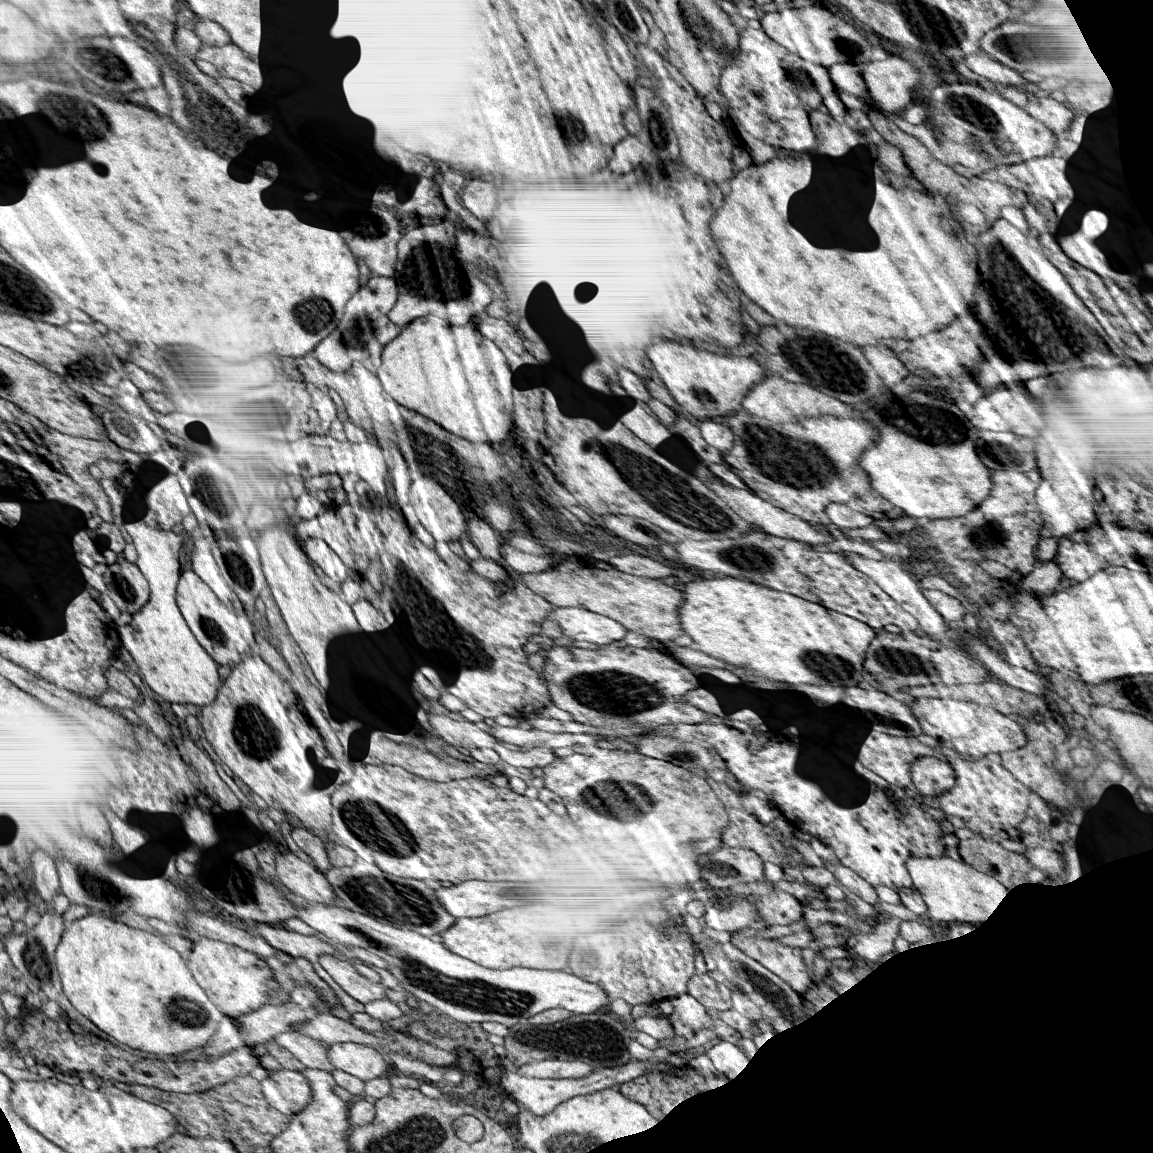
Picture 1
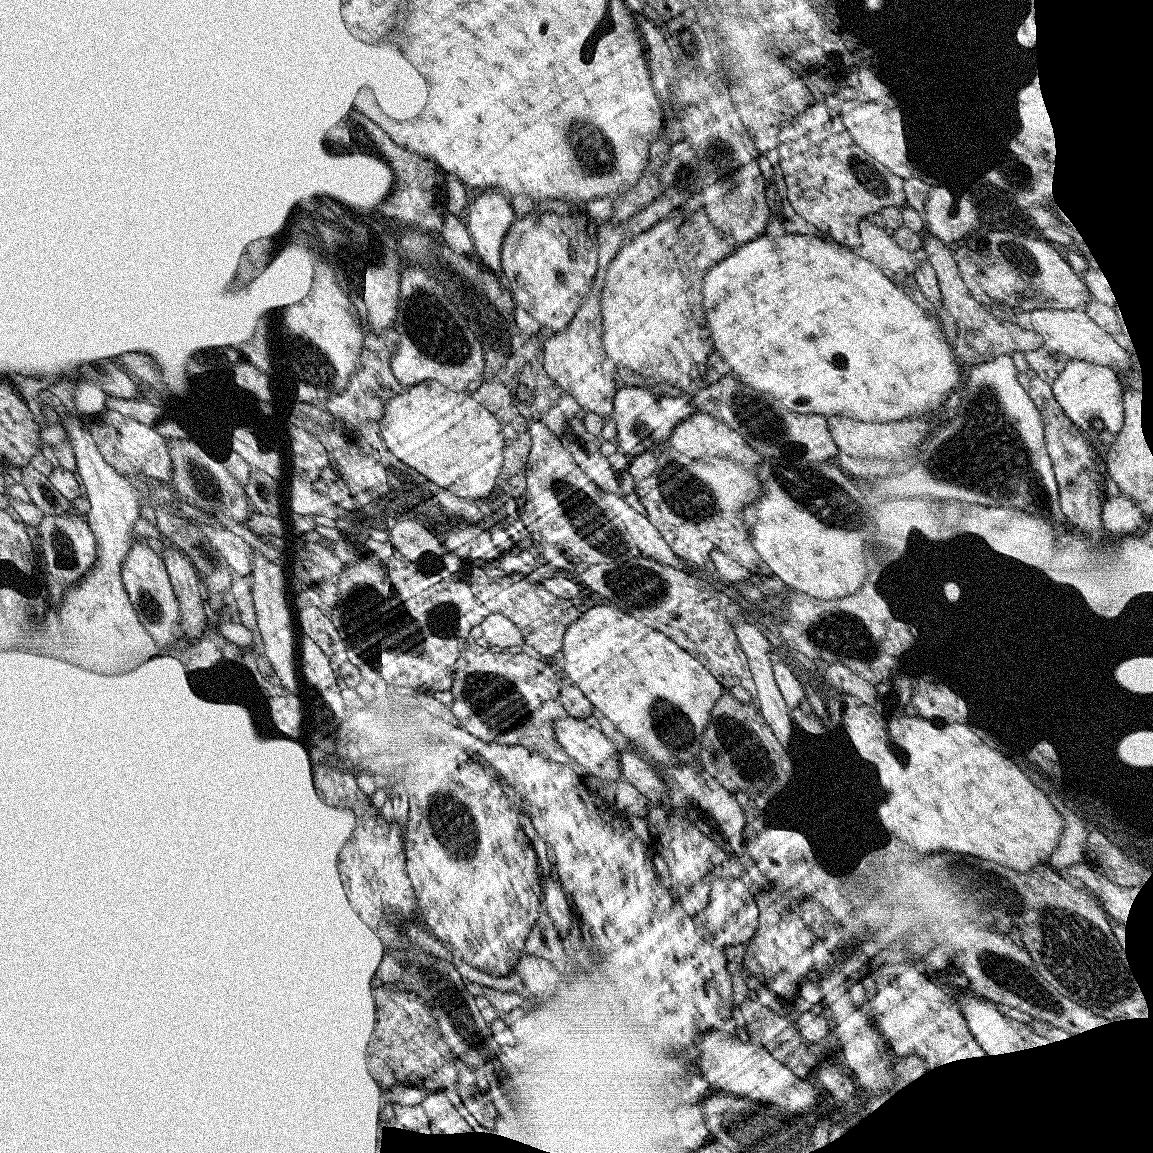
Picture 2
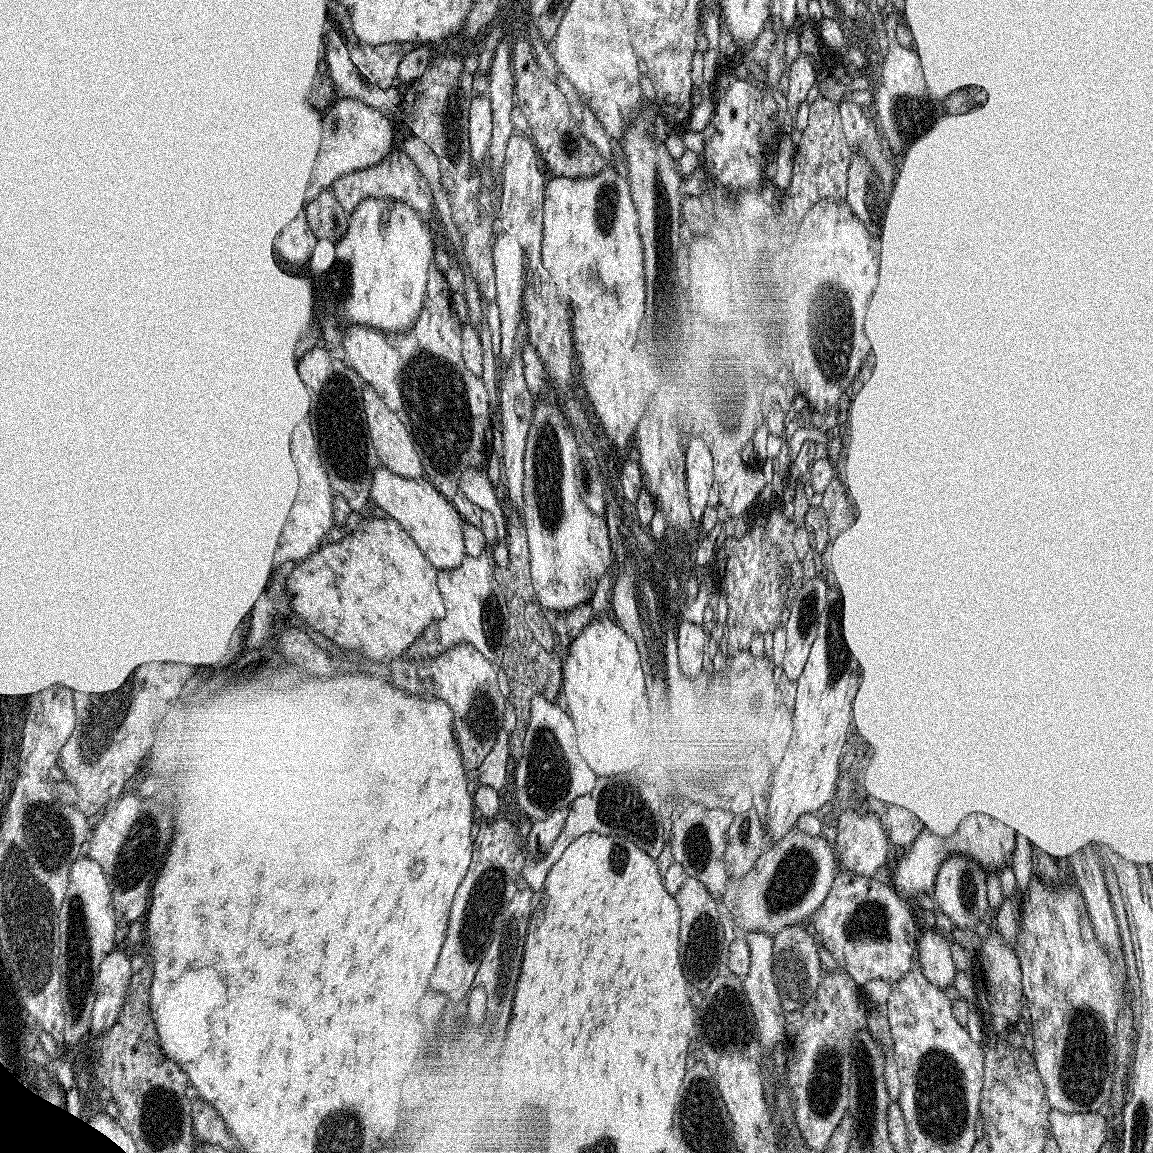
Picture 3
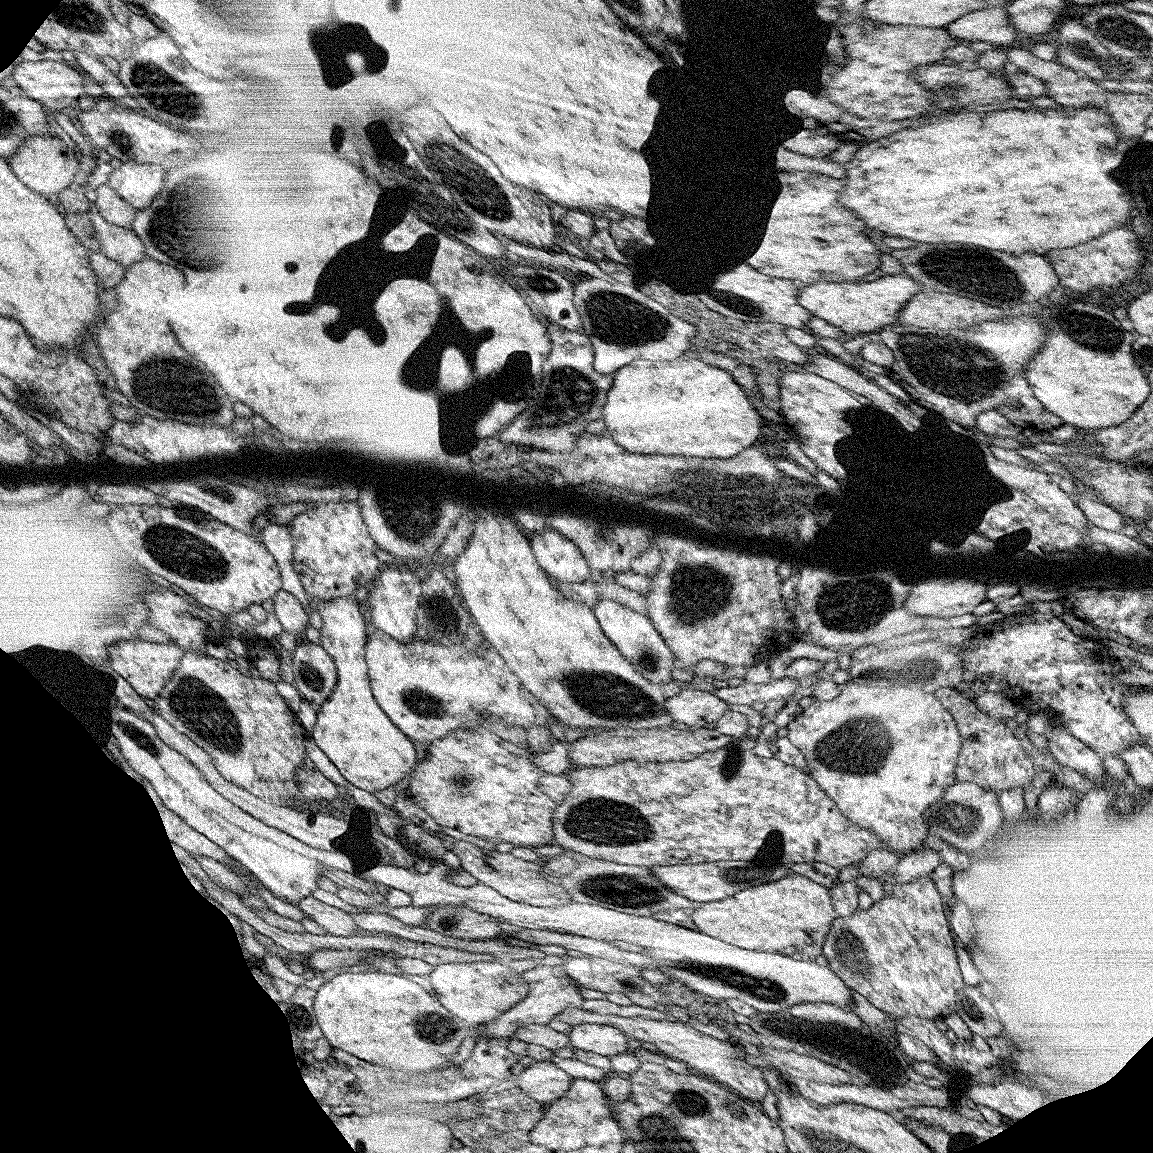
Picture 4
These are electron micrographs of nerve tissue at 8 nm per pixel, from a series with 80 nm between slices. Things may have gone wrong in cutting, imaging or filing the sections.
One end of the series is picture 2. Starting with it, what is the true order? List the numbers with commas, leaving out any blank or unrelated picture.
2, 1, 4, 3

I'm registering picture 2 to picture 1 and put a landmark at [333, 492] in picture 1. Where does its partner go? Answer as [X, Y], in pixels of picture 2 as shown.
[310, 533]

